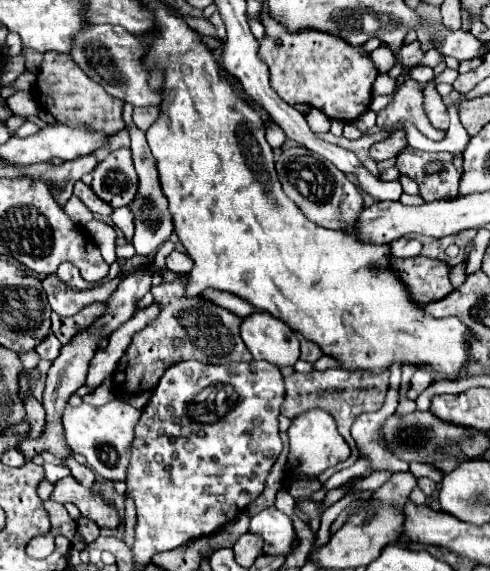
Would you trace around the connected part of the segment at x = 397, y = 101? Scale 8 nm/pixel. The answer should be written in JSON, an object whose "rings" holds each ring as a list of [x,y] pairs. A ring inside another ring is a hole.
{"rings":[[[406,76],[404,82],[396,86],[394,100],[384,110],[378,112],[376,124],[392,126],[398,120],[412,122],[430,140],[442,140],[446,136],[446,132],[432,128],[432,124],[428,122],[428,116],[422,108],[422,84],[410,76]]]}

